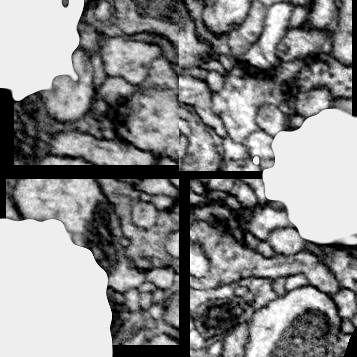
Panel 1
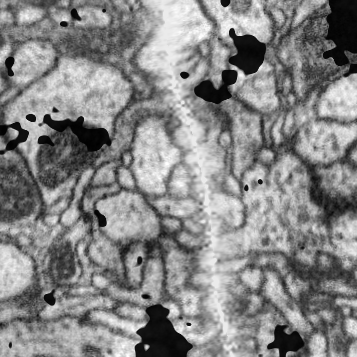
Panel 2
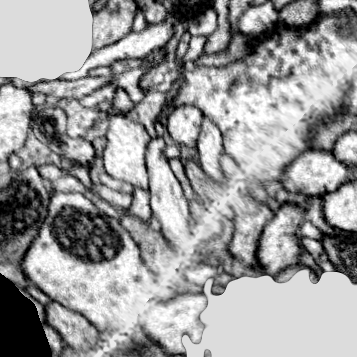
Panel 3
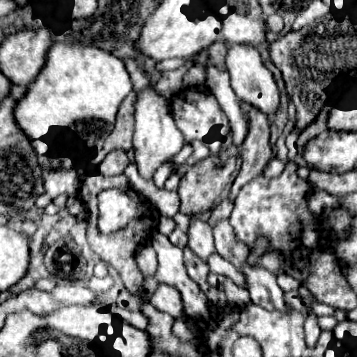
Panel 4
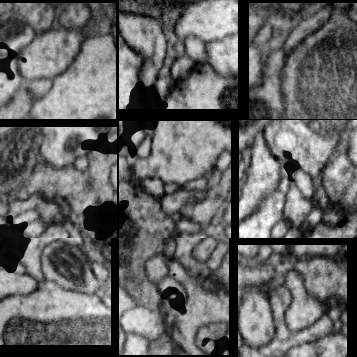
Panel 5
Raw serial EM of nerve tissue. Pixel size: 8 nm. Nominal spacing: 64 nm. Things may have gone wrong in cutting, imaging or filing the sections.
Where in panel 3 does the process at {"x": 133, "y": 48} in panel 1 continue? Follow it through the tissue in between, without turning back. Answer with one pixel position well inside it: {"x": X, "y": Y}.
{"x": 279, "y": 249}

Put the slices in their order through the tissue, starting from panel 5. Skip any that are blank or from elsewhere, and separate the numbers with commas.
5, 1, 4, 2, 3

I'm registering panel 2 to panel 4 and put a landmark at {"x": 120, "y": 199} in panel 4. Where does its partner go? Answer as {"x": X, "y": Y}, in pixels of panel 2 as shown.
{"x": 117, "y": 208}

